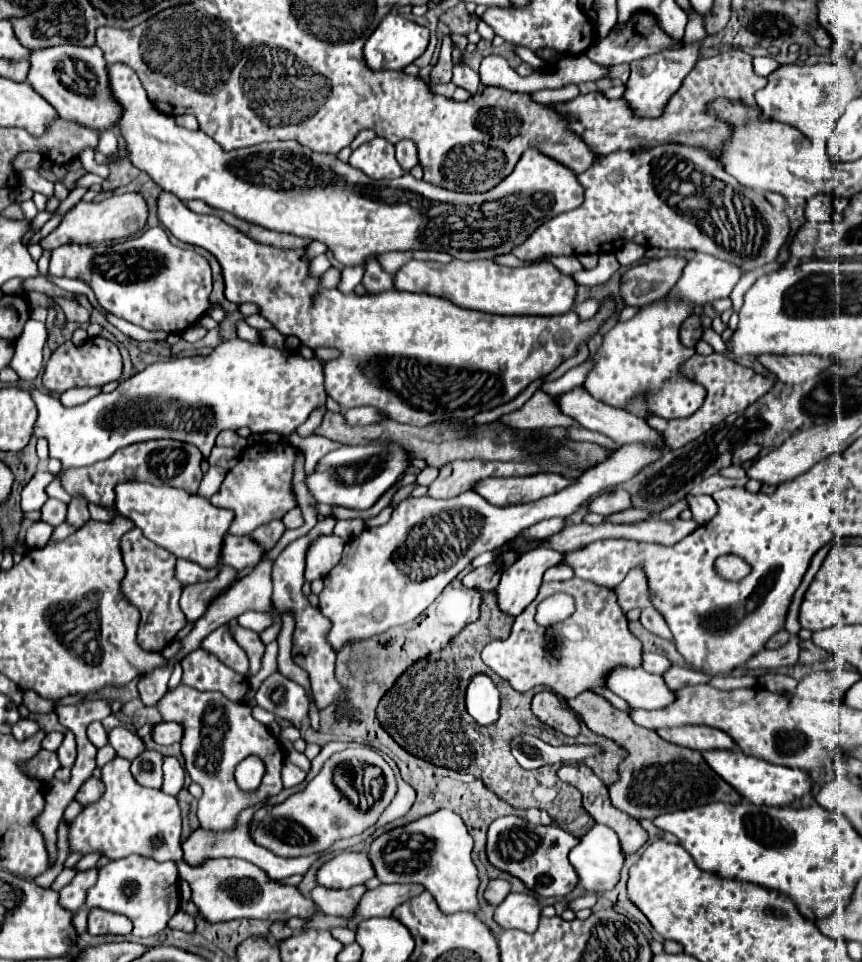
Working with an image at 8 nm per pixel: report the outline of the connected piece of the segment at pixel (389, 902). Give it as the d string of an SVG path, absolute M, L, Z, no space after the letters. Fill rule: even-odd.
M379 885L373 891L365 891L353 919L371 919L371 917L389 917L391 911L405 903L411 897L417 897L423 891L421 885Z

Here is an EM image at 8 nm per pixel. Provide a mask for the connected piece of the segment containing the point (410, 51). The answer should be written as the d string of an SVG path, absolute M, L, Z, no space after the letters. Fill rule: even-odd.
M387 15L379 27L373 31L373 35L365 43L365 63L371 71L401 71L409 63L413 63L417 57L423 55L423 51L429 45L429 29L421 27L405 17L399 15Z

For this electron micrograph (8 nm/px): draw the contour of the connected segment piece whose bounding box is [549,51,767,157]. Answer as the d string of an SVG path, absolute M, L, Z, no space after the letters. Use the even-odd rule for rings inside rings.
M723 51L715 57L701 59L683 79L679 91L669 99L663 115L659 119L639 119L629 109L627 101L623 99L605 99L601 93L579 95L573 101L549 105L555 113L569 121L569 129L581 137L589 149L601 157L613 151L637 151L637 149L651 149L661 143L685 143L685 145L703 145L713 155L721 149L725 137L729 135L729 127L719 123L717 119L707 115L707 105L717 97L727 99L743 99L749 105L755 105L755 91L761 89L761 84L767 84L767 78L759 77L753 71L753 57L743 51Z

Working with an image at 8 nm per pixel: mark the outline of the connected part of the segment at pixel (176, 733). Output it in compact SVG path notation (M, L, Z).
M159 723L159 725L153 725L151 737L159 745L173 745L173 743L181 741L183 727L179 723Z

